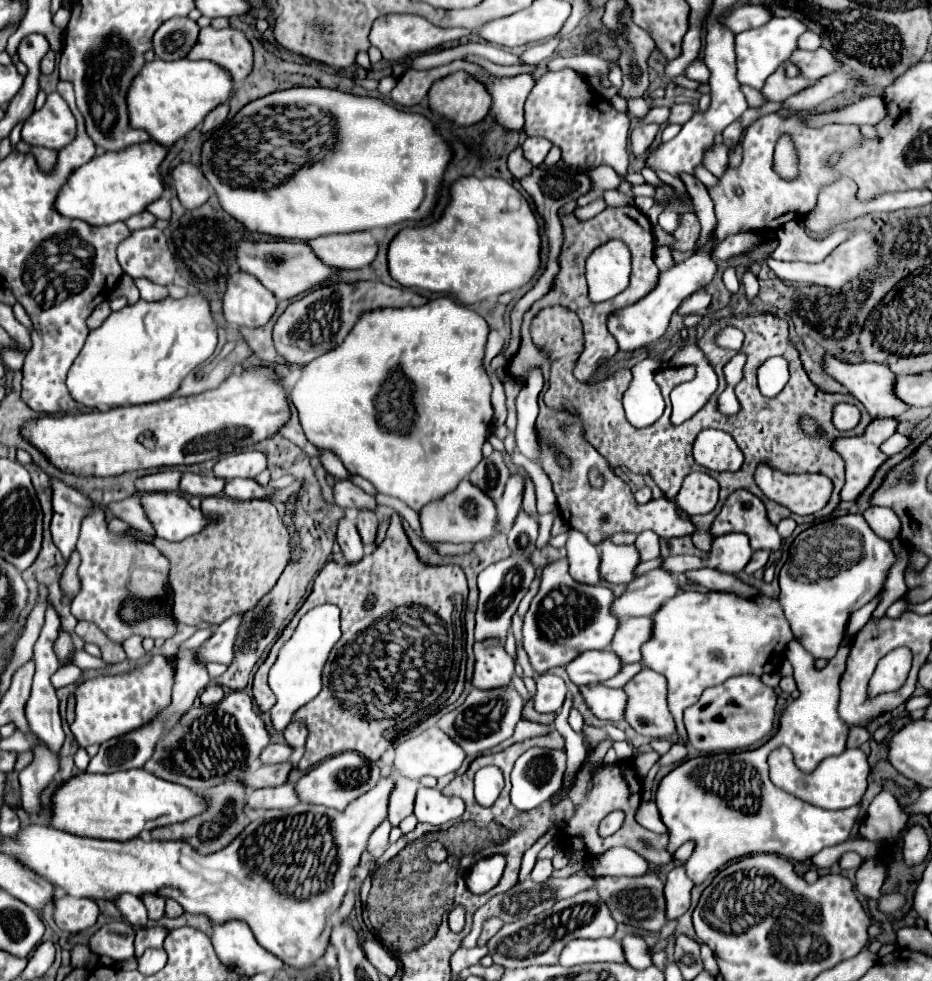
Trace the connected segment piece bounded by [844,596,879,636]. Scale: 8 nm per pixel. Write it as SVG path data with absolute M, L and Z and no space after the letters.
M878 596L870 601L868 606L864 606L864 608L860 608L860 610L856 610L850 618L848 618L848 624L846 624L846 628L844 628L844 636L854 636L866 622L868 622L868 618L872 616L872 612L876 609L878 605L879 598Z

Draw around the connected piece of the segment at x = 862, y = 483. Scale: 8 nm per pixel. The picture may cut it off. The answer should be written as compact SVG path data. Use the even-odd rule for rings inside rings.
M872 420L864 434L854 438L838 438L834 442L836 452L846 462L846 484L840 492L842 500L854 500L868 486L878 466L886 460L886 456L878 450L878 446L896 432L894 420Z

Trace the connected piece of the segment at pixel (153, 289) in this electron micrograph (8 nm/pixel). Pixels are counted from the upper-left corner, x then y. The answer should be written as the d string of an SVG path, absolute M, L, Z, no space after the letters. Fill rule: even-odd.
M138 278L136 280L136 286L140 290L140 298L152 302L152 300L162 300L168 296L168 290L166 286L160 286L160 284L152 284L150 280L144 280L144 278Z

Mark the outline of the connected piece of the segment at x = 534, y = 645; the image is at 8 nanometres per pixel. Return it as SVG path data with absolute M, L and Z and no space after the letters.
M568 558L550 562L542 570L540 590L534 596L530 610L524 616L524 650L530 658L534 678L546 674L550 668L568 666L570 660L586 650L608 650L612 636L620 624L612 616L614 592L604 584L580 584L568 576Z

